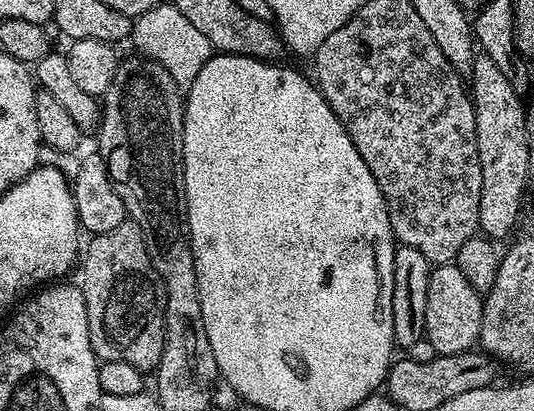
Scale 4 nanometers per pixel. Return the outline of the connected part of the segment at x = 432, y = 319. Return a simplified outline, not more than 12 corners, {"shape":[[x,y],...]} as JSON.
{"shape":[[456,263],[427,283],[424,340],[438,355],[481,340],[482,294]]}

